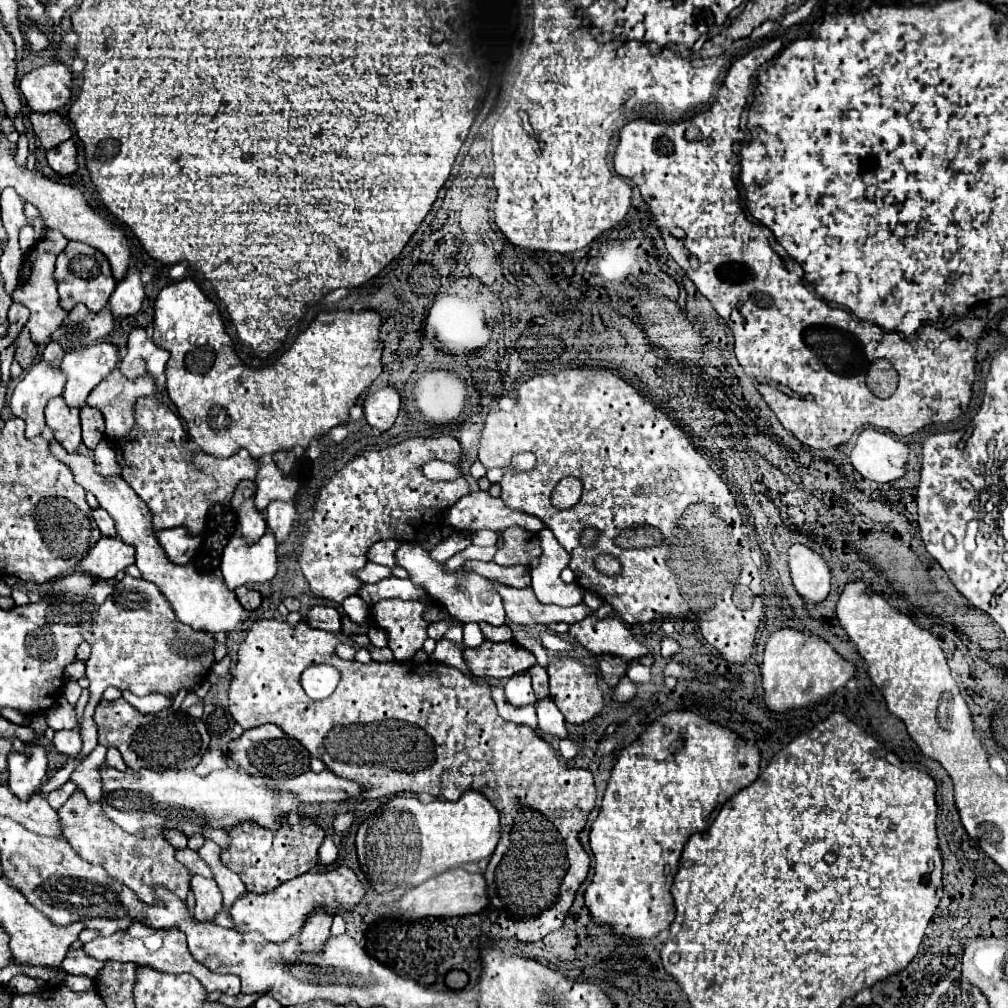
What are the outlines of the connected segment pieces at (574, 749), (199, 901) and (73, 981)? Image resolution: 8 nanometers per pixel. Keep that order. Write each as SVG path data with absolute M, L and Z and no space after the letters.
M561 738L559 740L559 752L561 752L561 756L563 758L573 758L577 752L581 750L581 742L573 742L573 740L569 740L569 738Z
M195 874L191 878L191 890L195 896L195 908L193 908L195 918L213 920L213 916L223 908L223 898L221 898L217 882L213 878Z
M67 976L65 978L65 986L75 990L75 992L85 992L85 990L93 990L95 982L91 978L79 978L79 976Z

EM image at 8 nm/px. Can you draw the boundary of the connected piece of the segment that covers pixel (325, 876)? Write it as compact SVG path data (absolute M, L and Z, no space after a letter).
M339 866L331 872L313 868L297 878L283 882L271 892L265 892L265 894L245 892L227 908L227 914L231 916L233 928L237 932L259 932L269 942L283 942L291 934L301 932L303 920L313 910L313 906L327 906L331 914L339 914L341 910L351 910L363 898L363 894L365 890L351 868Z

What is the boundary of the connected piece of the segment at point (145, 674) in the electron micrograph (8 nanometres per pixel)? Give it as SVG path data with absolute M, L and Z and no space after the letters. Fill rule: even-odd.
M127 574L117 580L115 592L97 608L95 620L91 622L91 636L91 656L85 662L91 682L91 700L85 706L81 728L83 750L79 756L87 756L97 746L93 710L105 688L115 686L119 690L131 690L135 696L163 694L175 698L179 690L191 690L203 682L213 666L215 638L195 634L191 626L183 626L175 614L171 614L171 606L167 606L167 600L155 584Z

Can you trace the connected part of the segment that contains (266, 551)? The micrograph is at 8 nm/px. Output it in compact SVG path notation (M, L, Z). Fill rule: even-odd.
M269 530L255 544L233 536L221 556L221 572L227 588L235 590L239 586L255 586L271 580L277 572L275 548L275 536Z

